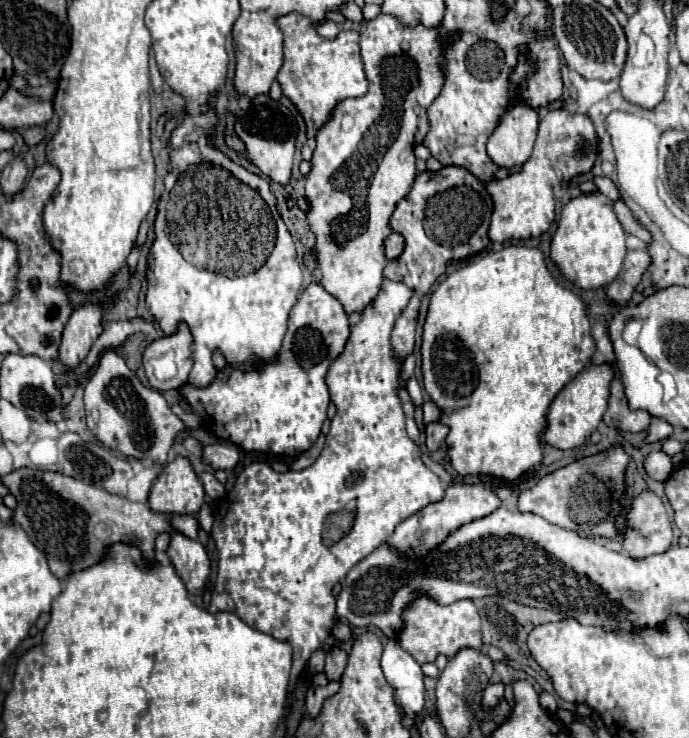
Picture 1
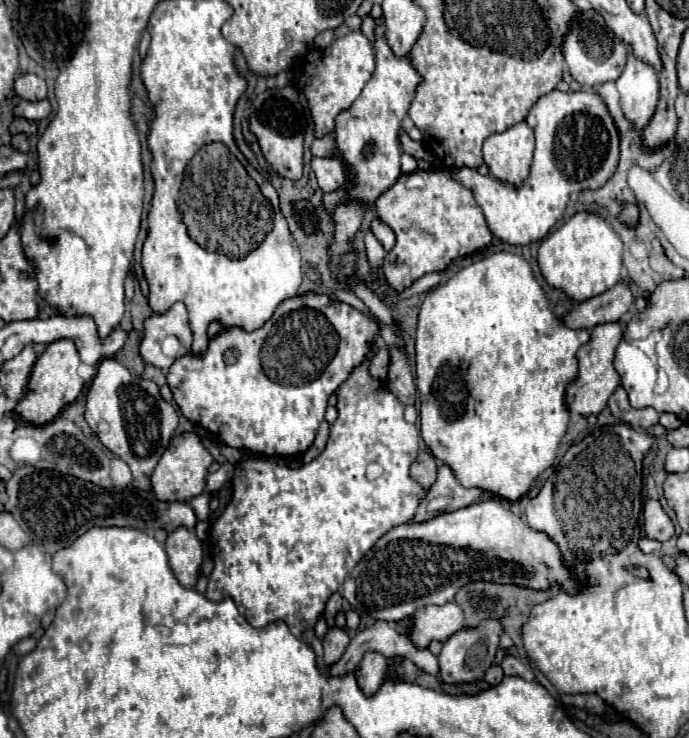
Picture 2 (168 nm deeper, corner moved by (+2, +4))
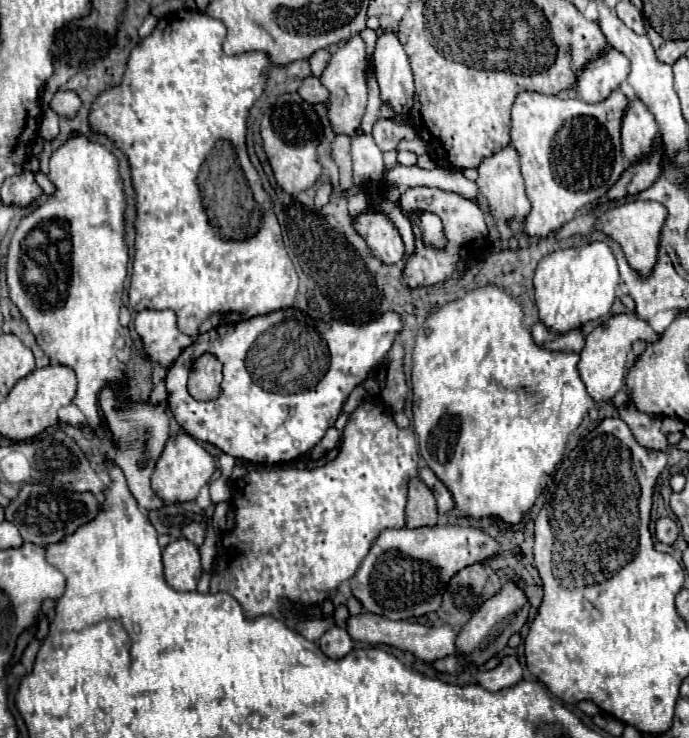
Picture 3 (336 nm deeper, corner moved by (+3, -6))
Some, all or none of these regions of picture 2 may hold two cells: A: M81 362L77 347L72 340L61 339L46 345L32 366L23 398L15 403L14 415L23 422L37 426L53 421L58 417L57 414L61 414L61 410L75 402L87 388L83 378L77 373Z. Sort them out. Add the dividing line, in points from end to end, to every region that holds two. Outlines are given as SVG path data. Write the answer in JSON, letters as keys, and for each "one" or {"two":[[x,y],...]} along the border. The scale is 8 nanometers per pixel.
{"A":"one"}

